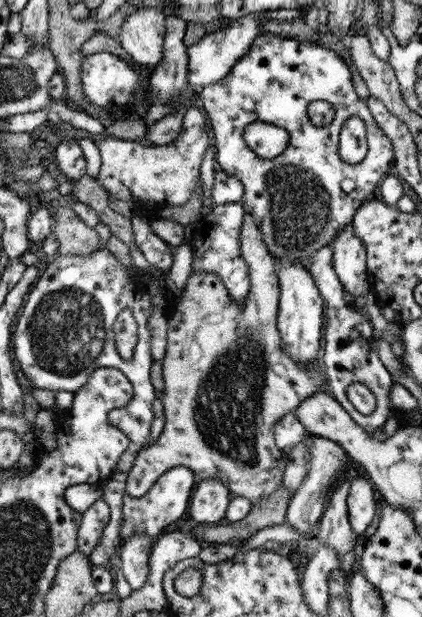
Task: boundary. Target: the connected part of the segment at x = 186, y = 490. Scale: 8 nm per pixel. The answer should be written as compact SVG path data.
M174 466L165 474L159 477L157 484L150 492L141 498L133 498L124 492L123 514L124 520L119 533L119 546L117 552L123 550L123 544L129 542L131 537L138 537L139 534L147 534L153 538L163 535L165 528L173 527L174 523L189 509L193 492L197 486L197 475L190 467Z

